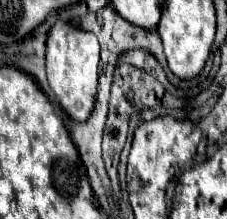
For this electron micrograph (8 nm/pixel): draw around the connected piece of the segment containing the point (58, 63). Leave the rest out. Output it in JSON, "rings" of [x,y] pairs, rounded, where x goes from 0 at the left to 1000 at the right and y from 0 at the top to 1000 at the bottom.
{"rings":[[[251,91],[207,164],[207,356],[269,493],[339,557],[374,557],[419,484],[436,356],[436,192],[419,155]]]}

